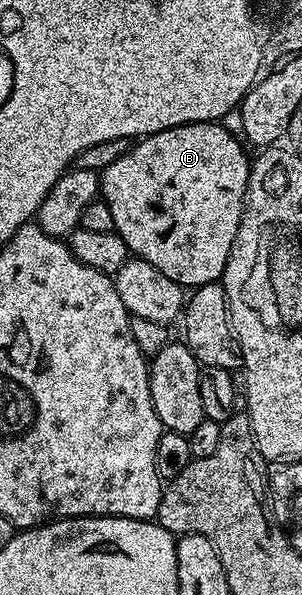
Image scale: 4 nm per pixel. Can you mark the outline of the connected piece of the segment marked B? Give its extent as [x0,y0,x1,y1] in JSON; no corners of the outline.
[99,121,252,289]

